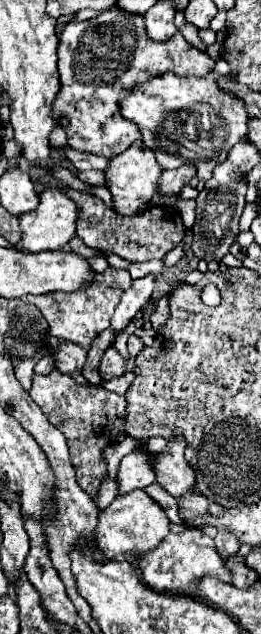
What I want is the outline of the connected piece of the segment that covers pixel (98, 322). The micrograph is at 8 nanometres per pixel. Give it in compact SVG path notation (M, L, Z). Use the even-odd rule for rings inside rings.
M111 268L105 274L97 274L97 278L91 284L85 284L75 292L69 292L69 294L67 292L53 292L53 294L41 294L41 296L27 296L25 300L39 308L39 312L43 314L43 318L49 324L51 336L75 342L87 350L87 346L91 346L91 342L99 336L99 332L109 328L113 310L125 290L125 286L119 280L113 280L113 284L109 284L109 280L105 280L105 276L119 278L119 276L129 276L129 272L127 270L113 272L113 268Z

